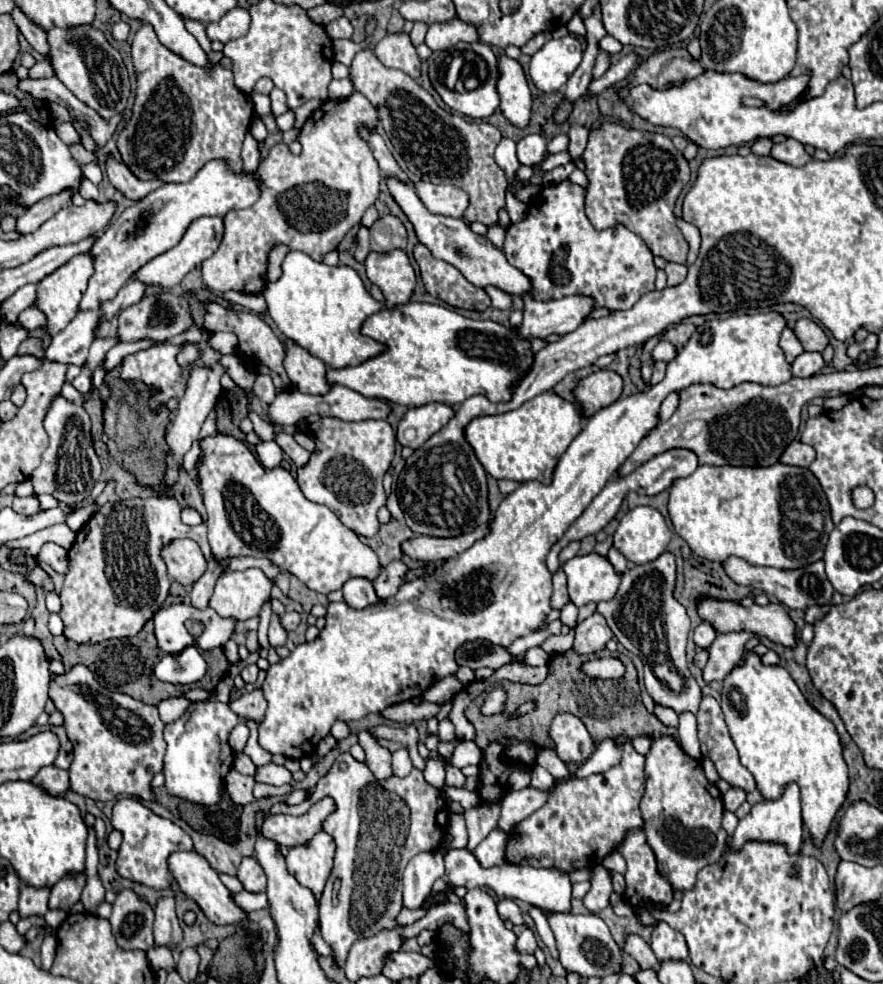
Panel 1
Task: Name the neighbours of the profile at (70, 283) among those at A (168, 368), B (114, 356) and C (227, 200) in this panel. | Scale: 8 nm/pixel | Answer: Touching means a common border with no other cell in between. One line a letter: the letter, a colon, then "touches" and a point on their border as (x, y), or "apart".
A: apart
B: apart
C: touches (88, 279)

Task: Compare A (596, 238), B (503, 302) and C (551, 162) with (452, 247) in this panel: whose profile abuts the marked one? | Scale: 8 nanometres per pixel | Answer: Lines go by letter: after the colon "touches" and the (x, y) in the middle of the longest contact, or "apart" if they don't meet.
A: touches (519, 269)
B: touches (499, 289)
C: apart

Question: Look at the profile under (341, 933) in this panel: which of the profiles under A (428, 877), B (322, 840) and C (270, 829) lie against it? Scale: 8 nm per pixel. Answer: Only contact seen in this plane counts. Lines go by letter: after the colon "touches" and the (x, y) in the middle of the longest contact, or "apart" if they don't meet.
A: touches (404, 869)
B: touches (333, 860)
C: touches (310, 807)

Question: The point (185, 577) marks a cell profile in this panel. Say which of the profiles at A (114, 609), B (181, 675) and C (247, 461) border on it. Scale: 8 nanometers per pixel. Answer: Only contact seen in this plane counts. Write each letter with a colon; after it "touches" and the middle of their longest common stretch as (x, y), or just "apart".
A: touches (175, 540)
B: apart
C: touches (201, 574)

